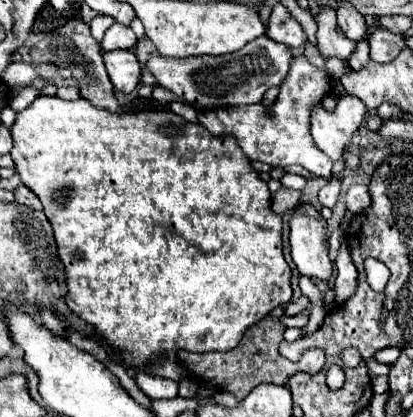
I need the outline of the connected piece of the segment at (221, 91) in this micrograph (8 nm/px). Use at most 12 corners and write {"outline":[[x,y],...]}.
{"outline":[[258,36],[222,58],[146,66],[196,110],[260,102],[292,52]]}

